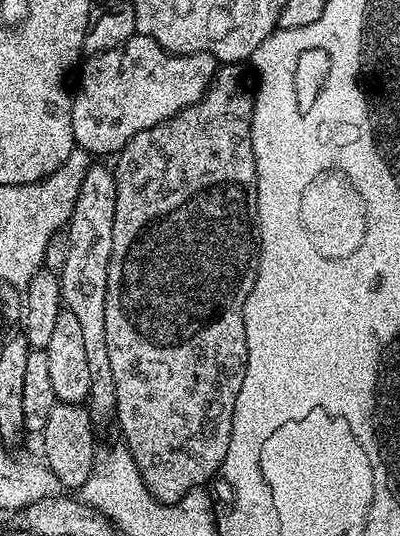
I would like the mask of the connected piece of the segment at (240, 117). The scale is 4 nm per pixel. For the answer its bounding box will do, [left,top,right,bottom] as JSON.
[105,64,257,504]

